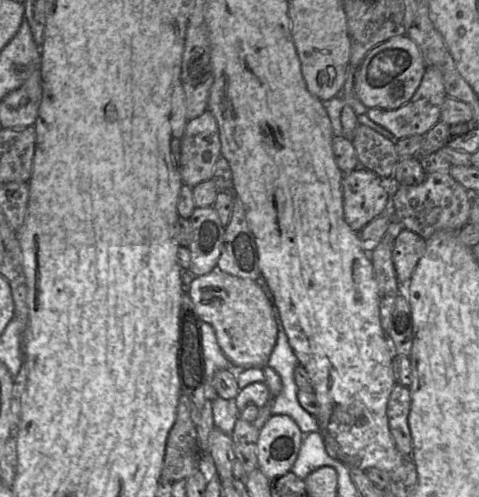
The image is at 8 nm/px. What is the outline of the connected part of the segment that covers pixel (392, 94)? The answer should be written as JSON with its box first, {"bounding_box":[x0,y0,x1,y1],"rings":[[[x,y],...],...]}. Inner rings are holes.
{"bounding_box":[354,36,425,109],"rings":[[[409,36],[392,37],[367,53],[358,69],[354,94],[367,108],[397,109],[412,98],[425,69],[420,49]]]}

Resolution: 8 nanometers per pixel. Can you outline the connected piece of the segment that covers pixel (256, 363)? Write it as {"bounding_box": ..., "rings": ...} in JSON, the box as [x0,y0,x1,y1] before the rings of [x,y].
{"bounding_box":[187,267,278,369],"rings":[[[215,267],[208,274],[195,277],[187,293],[198,318],[212,326],[220,349],[237,369],[267,366],[278,330],[270,303],[257,282],[229,275]]]}

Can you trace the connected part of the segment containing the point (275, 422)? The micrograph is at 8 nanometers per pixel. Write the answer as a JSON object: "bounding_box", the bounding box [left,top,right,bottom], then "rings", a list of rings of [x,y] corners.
{"bounding_box":[257,416,305,481],"rings":[[[270,416],[259,431],[257,442],[259,470],[270,481],[290,472],[305,435],[291,417]]]}

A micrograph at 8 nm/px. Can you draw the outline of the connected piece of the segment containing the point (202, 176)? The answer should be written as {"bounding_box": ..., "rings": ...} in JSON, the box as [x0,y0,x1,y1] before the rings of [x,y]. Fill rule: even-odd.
{"bounding_box":[180,110,221,187],"rings":[[[206,110],[202,115],[188,120],[180,145],[180,172],[183,183],[194,187],[198,183],[210,180],[214,175],[214,168],[221,156],[221,142],[219,128],[214,115]]]}

